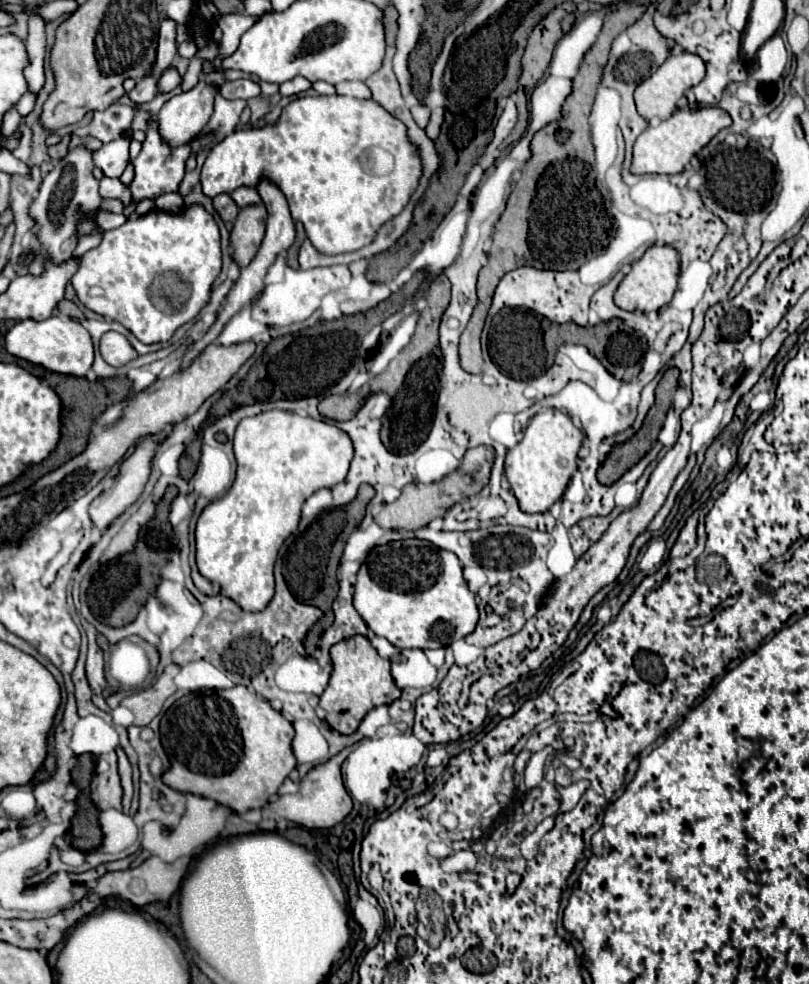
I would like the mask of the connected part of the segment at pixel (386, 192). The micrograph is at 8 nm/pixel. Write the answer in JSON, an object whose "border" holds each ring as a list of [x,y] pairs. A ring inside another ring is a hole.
{"border":[[[312,96],[312,98],[298,98],[294,102],[290,102],[284,110],[282,110],[282,116],[280,116],[280,122],[278,124],[272,124],[272,126],[266,126],[266,128],[252,128],[252,130],[238,130],[238,132],[232,132],[230,136],[226,136],[220,144],[216,144],[212,148],[212,152],[208,154],[204,166],[202,166],[202,190],[206,196],[214,198],[222,192],[232,192],[240,186],[256,186],[260,182],[260,178],[266,176],[266,178],[272,178],[272,182],[276,182],[280,186],[280,190],[286,194],[288,198],[288,204],[290,204],[290,212],[292,212],[292,218],[294,220],[300,220],[306,228],[306,234],[308,238],[312,238],[312,244],[318,248],[318,250],[324,250],[324,254],[342,254],[342,252],[352,252],[352,250],[358,250],[360,246],[366,246],[368,242],[372,242],[372,238],[376,236],[376,230],[388,222],[388,218],[392,218],[392,214],[398,214],[402,208],[404,208],[404,202],[408,202],[408,198],[412,196],[412,190],[416,190],[416,182],[420,180],[420,158],[416,154],[416,146],[412,146],[412,142],[408,142],[408,136],[406,136],[406,130],[404,130],[404,124],[396,118],[392,118],[392,114],[388,114],[382,106],[376,106],[376,102],[372,100],[356,100],[356,98],[344,98],[344,96]]]}

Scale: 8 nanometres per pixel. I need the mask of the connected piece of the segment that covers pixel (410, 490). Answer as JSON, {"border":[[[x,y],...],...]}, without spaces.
{"border":[[[476,446],[470,448],[466,452],[466,456],[462,458],[462,464],[456,472],[448,474],[446,478],[442,478],[440,482],[432,482],[432,484],[406,484],[402,488],[402,496],[392,502],[392,504],[384,504],[386,510],[380,510],[374,520],[378,526],[382,528],[404,528],[404,530],[418,530],[422,526],[426,526],[430,520],[440,518],[448,512],[450,506],[454,506],[458,500],[468,498],[478,494],[490,480],[490,470],[492,470],[492,462],[494,462],[494,448],[490,446]]]}

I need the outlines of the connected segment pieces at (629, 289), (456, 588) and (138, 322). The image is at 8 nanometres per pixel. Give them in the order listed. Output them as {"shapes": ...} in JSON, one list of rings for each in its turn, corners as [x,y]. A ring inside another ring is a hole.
{"shapes":[[[[650,246],[644,256],[632,264],[632,270],[622,278],[618,290],[614,292],[614,302],[618,308],[634,312],[652,312],[668,304],[674,296],[676,284],[678,284],[678,270],[680,270],[680,260],[678,252],[670,246]]],[[[400,540],[386,546],[376,546],[358,570],[354,584],[354,608],[376,636],[386,638],[396,648],[426,650],[450,646],[454,640],[460,640],[474,632],[478,622],[476,596],[468,590],[468,584],[462,578],[460,560],[456,554],[440,550],[424,540]]],[[[190,204],[180,212],[154,208],[136,220],[128,220],[116,230],[104,232],[100,246],[82,256],[80,268],[72,276],[72,286],[86,308],[102,314],[104,318],[120,322],[140,342],[154,344],[168,342],[182,324],[198,316],[202,306],[206,306],[210,300],[210,288],[220,270],[220,228],[214,216],[206,212],[202,204]],[[178,274],[184,274],[184,278],[188,278],[192,284],[184,282]],[[186,300],[188,306],[184,306]]]]}

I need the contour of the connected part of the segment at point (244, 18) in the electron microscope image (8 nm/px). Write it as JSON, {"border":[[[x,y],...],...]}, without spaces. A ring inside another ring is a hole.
{"border":[[[224,14],[220,20],[218,20],[218,26],[222,30],[222,40],[220,40],[220,56],[226,58],[230,56],[238,42],[240,42],[240,36],[252,28],[256,24],[258,16],[248,16],[248,14]]]}

